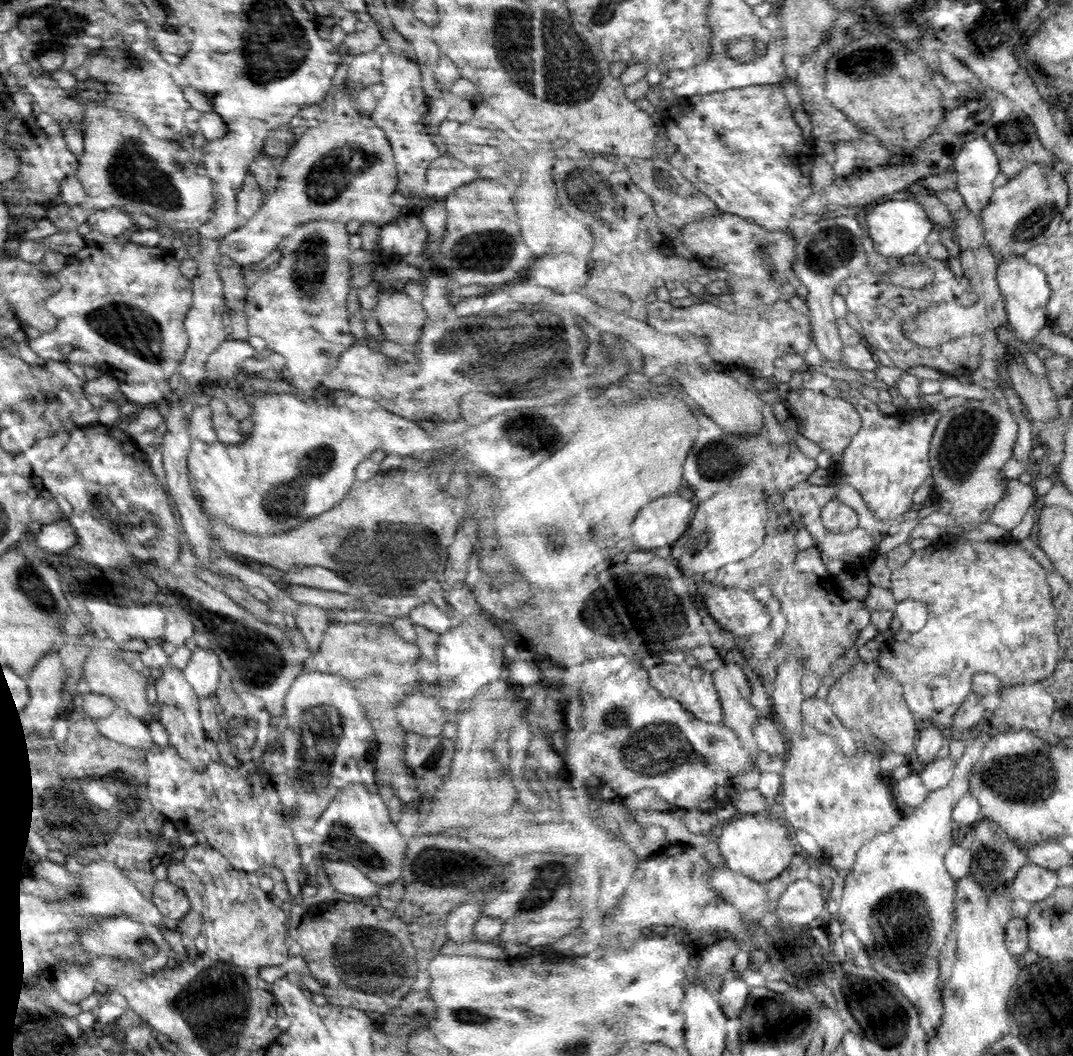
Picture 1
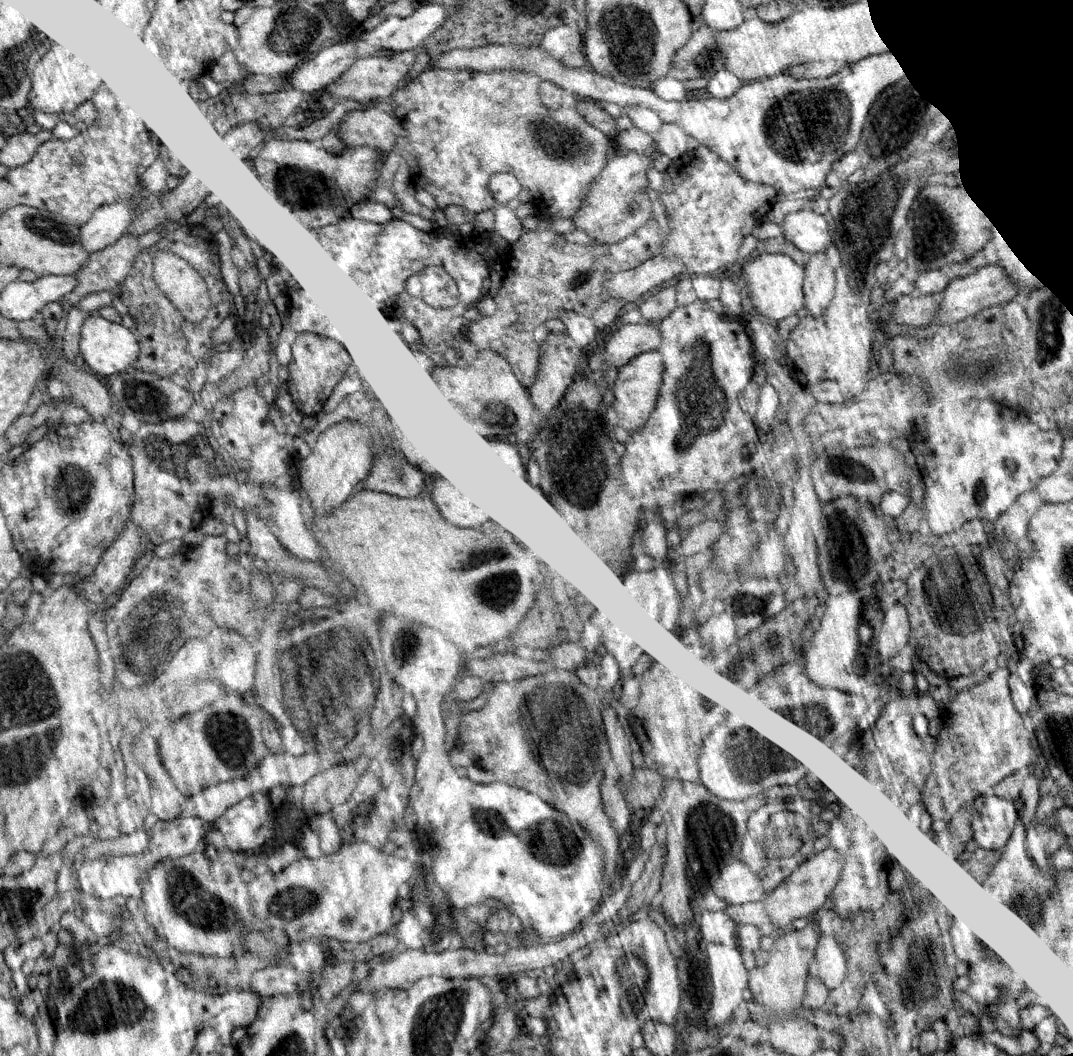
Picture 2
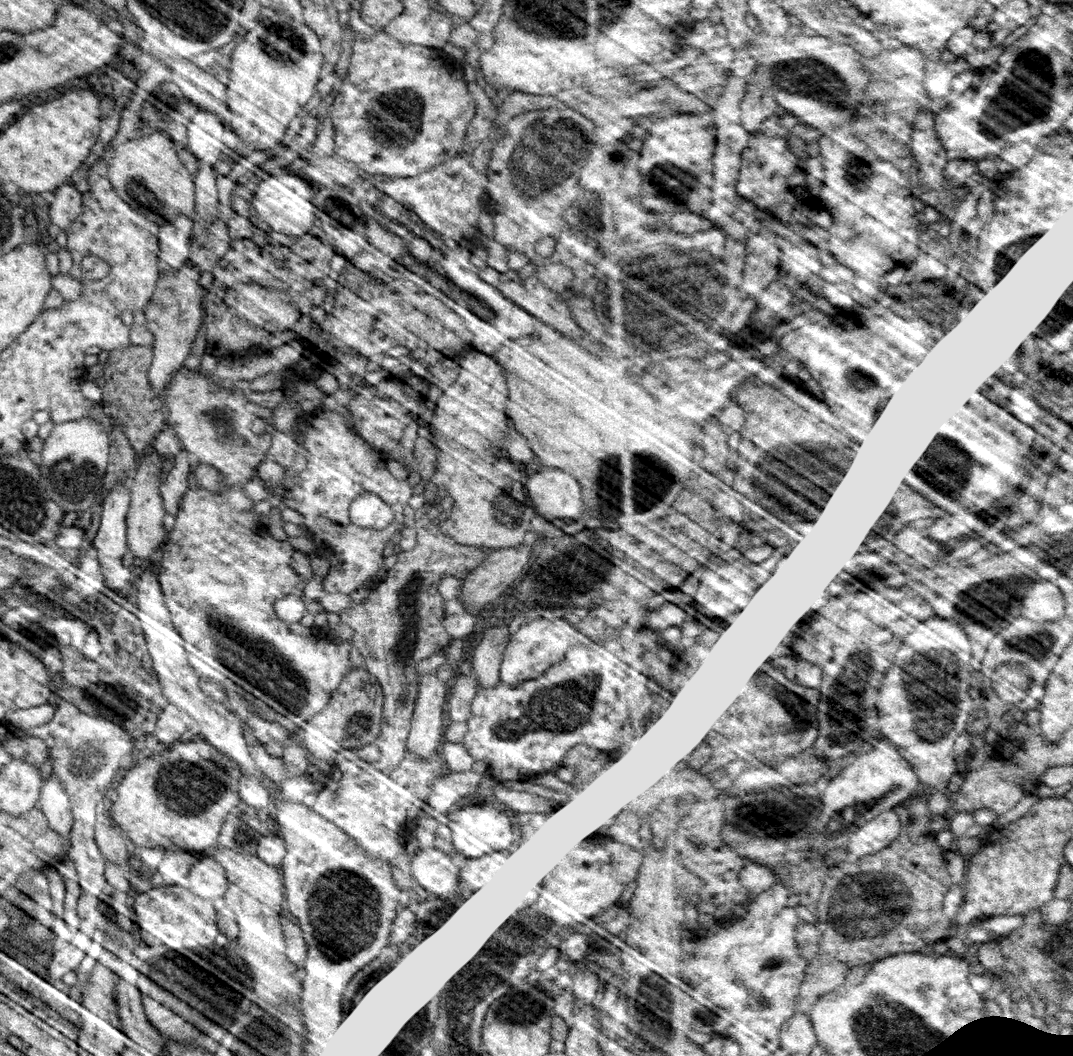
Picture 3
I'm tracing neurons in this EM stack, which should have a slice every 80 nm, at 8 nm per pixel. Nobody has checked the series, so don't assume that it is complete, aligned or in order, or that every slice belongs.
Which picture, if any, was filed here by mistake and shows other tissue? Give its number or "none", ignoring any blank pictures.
none

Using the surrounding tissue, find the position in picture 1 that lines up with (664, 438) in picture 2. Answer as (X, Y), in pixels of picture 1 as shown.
(627, 702)

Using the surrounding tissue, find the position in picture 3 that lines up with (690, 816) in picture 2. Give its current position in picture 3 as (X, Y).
(965, 593)

